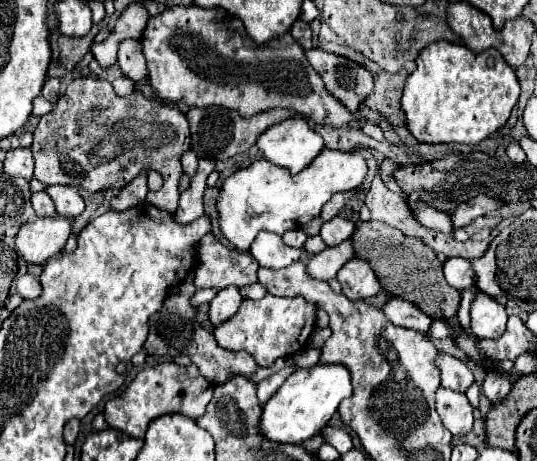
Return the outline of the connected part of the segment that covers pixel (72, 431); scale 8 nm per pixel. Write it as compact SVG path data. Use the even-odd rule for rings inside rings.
M77 418L71 419L65 426L63 438L66 445L74 445L80 432L81 422Z

